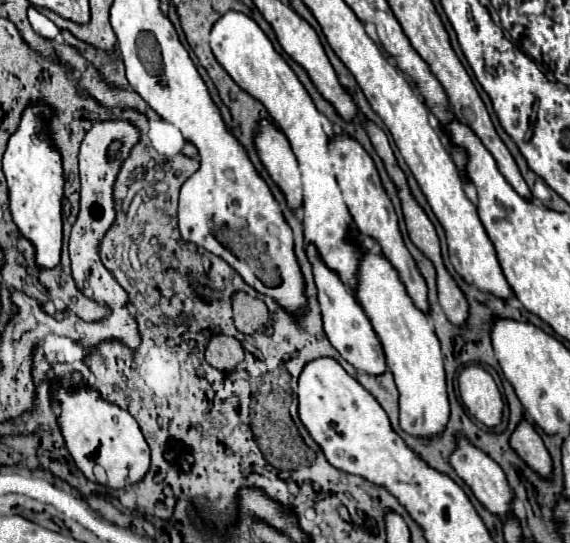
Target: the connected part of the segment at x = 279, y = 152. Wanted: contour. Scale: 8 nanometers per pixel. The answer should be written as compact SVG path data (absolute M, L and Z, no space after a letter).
M263 119L259 123L255 145L265 169L285 193L287 205L293 209L301 207L301 175L287 137L271 121Z

